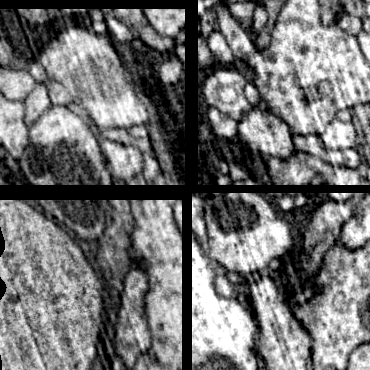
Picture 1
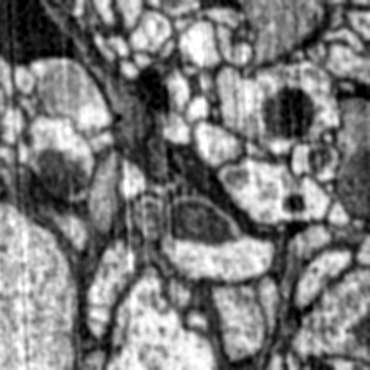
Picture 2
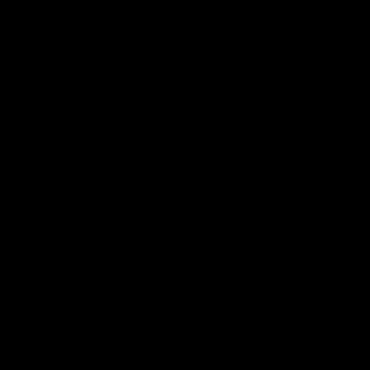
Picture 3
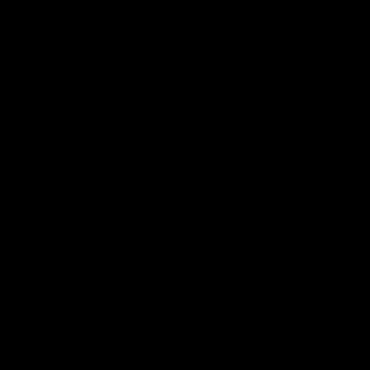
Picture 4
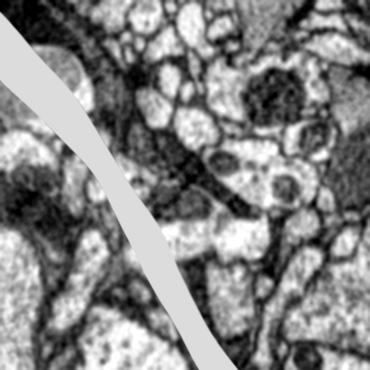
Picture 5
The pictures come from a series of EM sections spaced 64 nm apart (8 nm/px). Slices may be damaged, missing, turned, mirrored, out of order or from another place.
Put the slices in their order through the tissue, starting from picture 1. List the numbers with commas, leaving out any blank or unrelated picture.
1, 2, 5

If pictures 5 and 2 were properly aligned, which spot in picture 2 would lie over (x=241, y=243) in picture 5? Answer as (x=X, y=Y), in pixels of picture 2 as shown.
(x=246, y=260)

